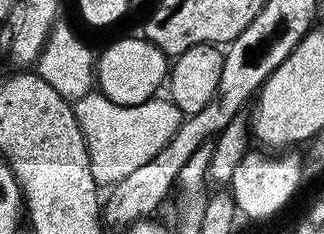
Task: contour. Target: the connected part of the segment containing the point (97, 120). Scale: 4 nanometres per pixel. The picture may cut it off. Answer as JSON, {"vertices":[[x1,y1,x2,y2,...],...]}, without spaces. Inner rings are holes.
{"vertices":[[91,92,74,102,76,119,82,128,82,136,88,145,92,171,96,185,111,187,120,182,138,164,146,164,174,136,179,128,182,115,170,100,149,100,137,106,119,106,105,94]]}

